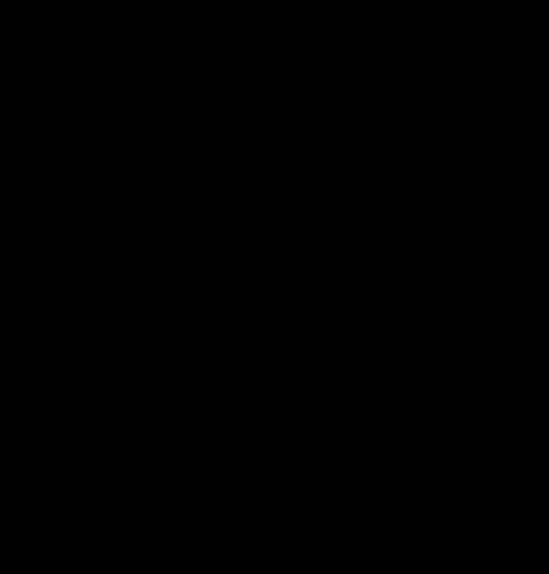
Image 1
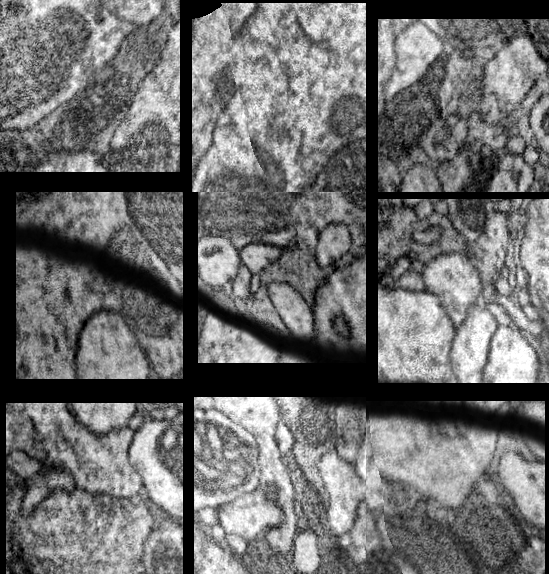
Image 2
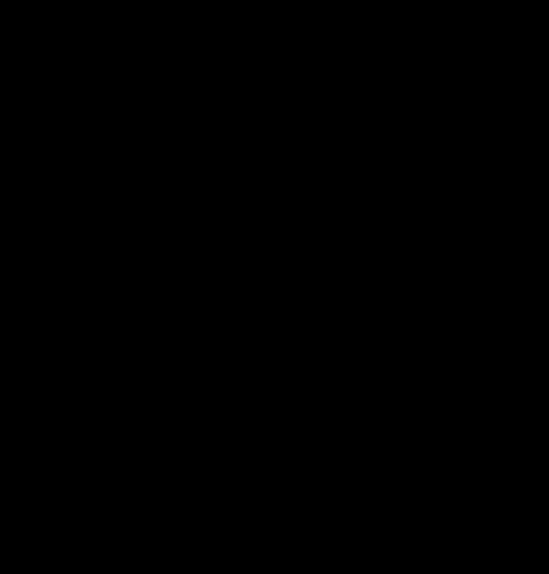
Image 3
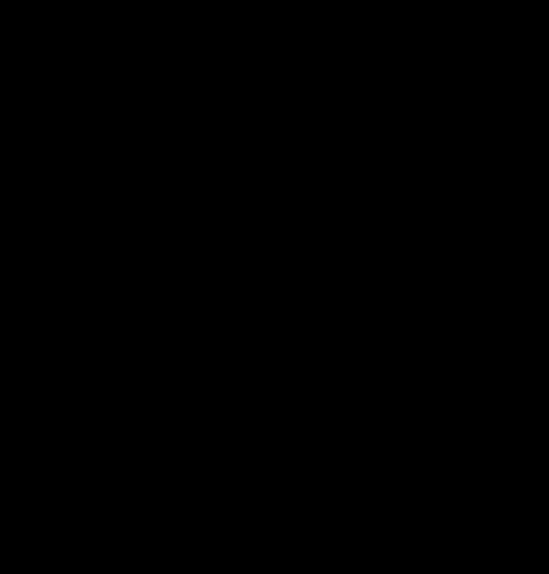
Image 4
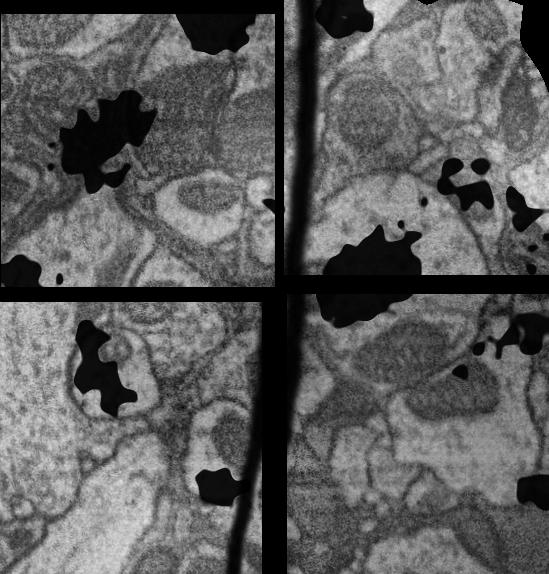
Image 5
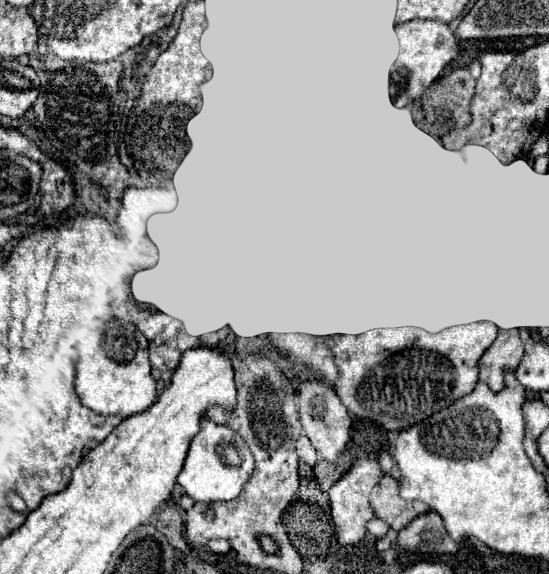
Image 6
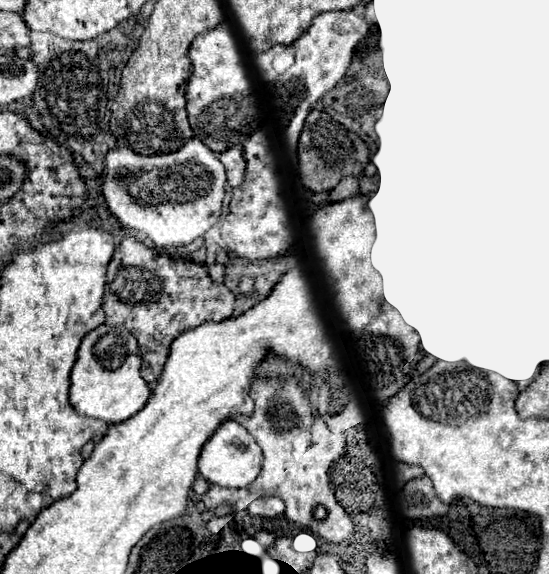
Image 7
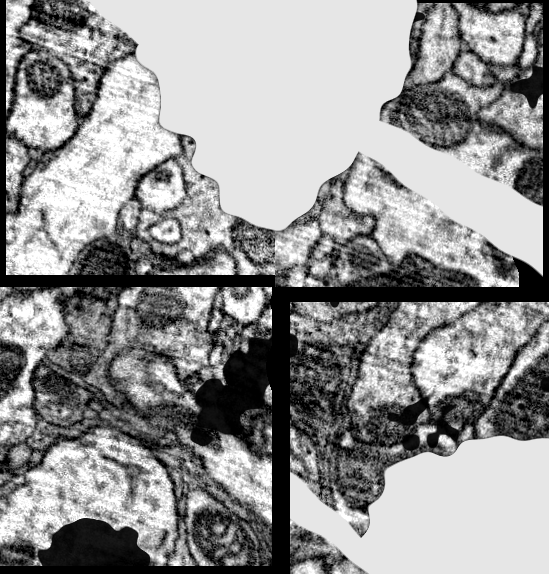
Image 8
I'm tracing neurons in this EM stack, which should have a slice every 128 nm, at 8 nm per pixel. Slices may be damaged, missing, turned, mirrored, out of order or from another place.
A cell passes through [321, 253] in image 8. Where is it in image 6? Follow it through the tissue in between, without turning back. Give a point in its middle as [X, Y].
[377, 527]

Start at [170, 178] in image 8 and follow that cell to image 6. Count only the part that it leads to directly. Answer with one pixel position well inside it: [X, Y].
[200, 479]

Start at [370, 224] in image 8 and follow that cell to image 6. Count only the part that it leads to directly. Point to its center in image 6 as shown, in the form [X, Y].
[384, 499]

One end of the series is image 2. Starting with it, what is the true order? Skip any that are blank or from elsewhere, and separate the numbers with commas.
2, 5, 6, 7, 8

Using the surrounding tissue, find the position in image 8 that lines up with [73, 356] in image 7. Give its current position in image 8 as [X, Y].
[13, 81]

